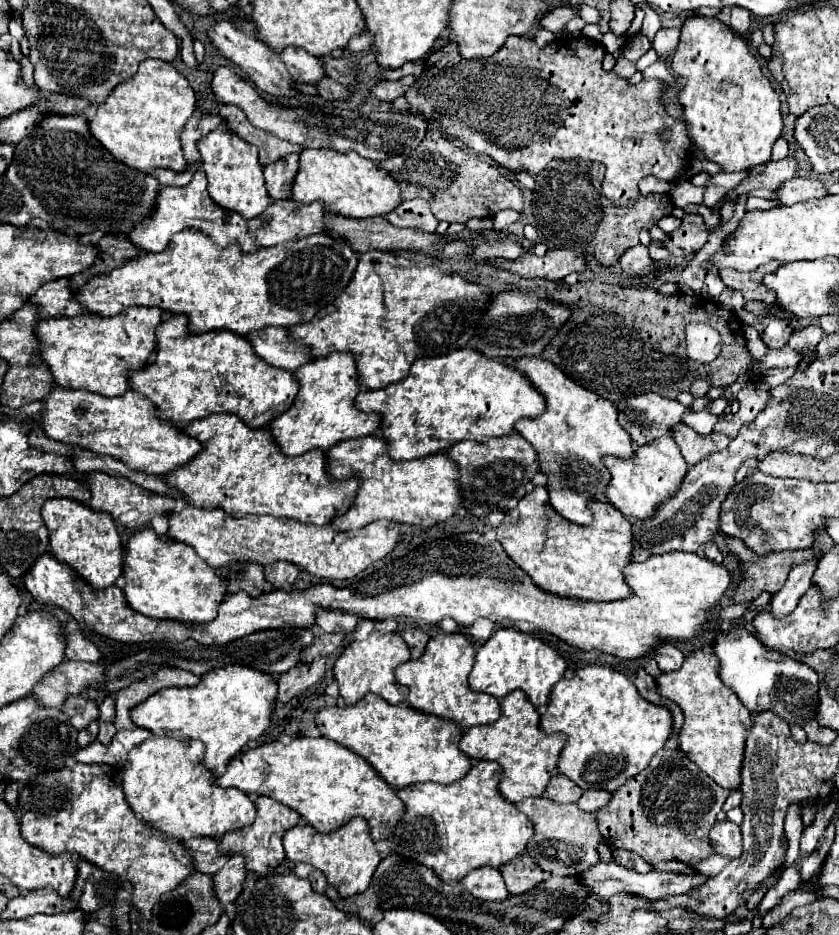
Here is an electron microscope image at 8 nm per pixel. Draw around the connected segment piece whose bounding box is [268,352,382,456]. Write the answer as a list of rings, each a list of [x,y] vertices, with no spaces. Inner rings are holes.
[[[332,352],[324,358],[314,358],[294,372],[300,382],[300,392],[284,414],[280,414],[268,428],[282,452],[298,456],[308,450],[330,450],[342,440],[378,434],[382,418],[374,412],[362,412],[356,408],[356,396],[360,394],[356,360],[348,352]]]

